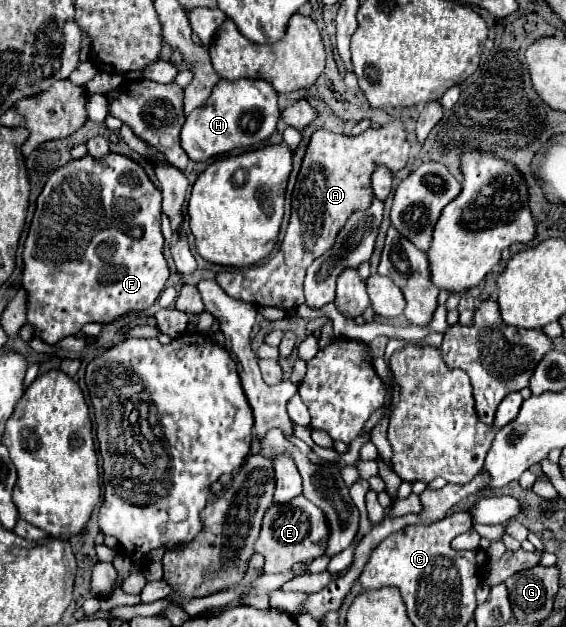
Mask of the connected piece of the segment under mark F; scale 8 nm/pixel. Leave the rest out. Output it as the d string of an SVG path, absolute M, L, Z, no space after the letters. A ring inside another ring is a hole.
M108 153L104 159L84 155L52 173L38 195L22 253L22 287L30 295L28 321L36 327L34 333L38 337L54 345L64 337L76 335L88 323L110 323L130 311L144 311L158 299L168 281L168 265L162 255L164 237L160 231L160 203L162 193L148 179L146 171L130 157L118 153Z

